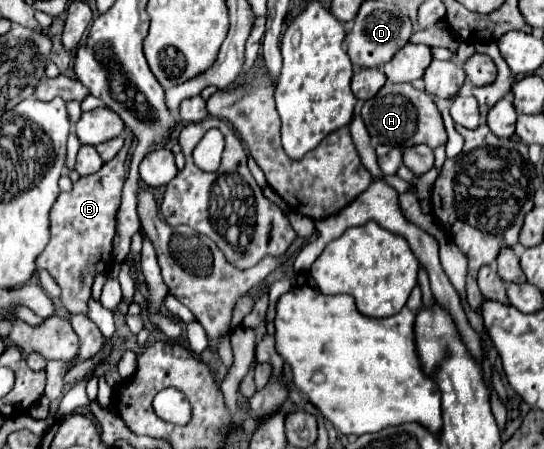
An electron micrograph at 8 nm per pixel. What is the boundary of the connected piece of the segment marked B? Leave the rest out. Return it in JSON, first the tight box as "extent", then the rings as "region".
{"extent":[38,129,134,313],"region":[[[126,129],[126,143],[118,157],[104,163],[94,175],[80,177],[70,193],[60,193],[50,211],[50,243],[38,255],[38,269],[50,271],[62,287],[60,307],[66,313],[88,313],[88,297],[94,277],[100,273],[100,257],[112,255],[112,239],[116,233],[116,213],[122,203],[122,187],[126,181],[126,155],[134,143],[134,133]]]}

